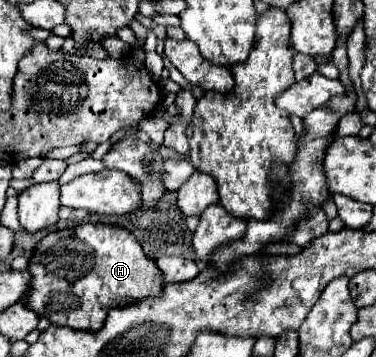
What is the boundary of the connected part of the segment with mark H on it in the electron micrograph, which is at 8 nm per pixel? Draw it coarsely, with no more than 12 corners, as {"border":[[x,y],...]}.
{"border":[[124,227],[46,235],[26,305],[100,331],[156,297],[160,269]]}

